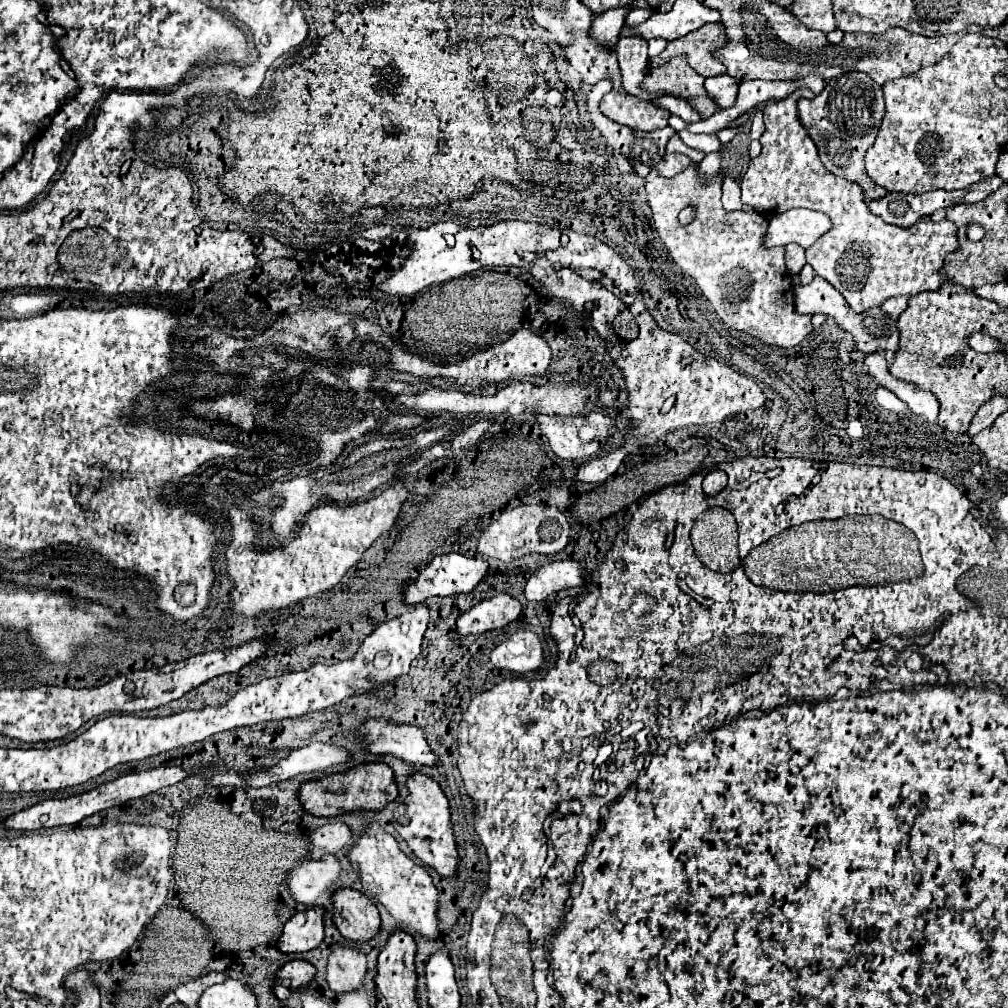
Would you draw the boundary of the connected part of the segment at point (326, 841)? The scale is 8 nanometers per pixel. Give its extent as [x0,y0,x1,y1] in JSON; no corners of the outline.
[309,821,351,859]

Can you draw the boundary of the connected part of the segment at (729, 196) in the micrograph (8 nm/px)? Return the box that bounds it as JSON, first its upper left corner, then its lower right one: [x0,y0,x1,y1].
[721,177,743,211]

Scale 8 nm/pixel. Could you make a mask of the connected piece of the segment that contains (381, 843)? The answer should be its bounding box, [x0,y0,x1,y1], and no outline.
[349,823,437,937]

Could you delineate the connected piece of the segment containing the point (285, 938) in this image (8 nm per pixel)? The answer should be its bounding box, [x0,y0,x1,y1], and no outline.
[277,907,323,953]

